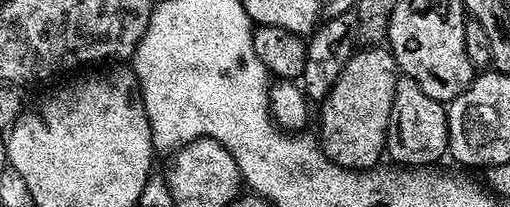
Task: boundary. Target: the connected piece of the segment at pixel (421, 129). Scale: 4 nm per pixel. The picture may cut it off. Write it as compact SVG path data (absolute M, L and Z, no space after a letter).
M397 76L390 133L386 153L396 160L393 162L404 167L435 166L432 164L448 153L448 110L441 102L430 99L430 95L426 95L426 91L422 91L414 79Z

